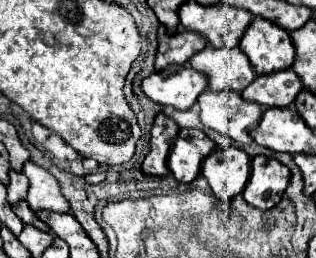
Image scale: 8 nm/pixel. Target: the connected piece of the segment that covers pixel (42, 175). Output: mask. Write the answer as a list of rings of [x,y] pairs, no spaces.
[[[32,161],[24,165],[24,175],[30,179],[30,191],[26,199],[34,211],[40,211],[40,209],[58,211],[58,213],[70,211],[70,205],[60,193],[60,185],[54,175],[50,175],[46,169],[38,167]]]

